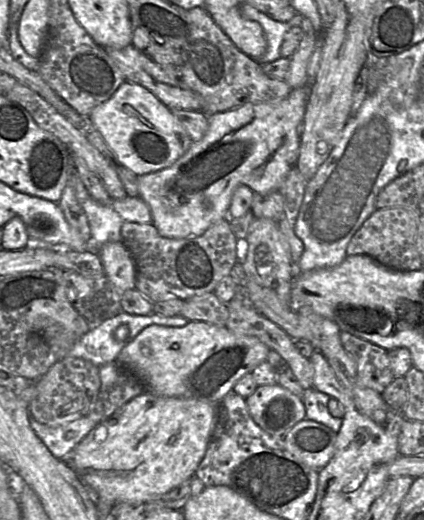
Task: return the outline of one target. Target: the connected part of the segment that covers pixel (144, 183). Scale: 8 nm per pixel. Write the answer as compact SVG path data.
M319 34L307 67L309 85L292 89L286 98L279 101L244 104L208 116L209 126L205 135L199 141L192 141L188 150L170 167L138 176L139 196L148 205L153 224L160 235L170 239L202 235L212 224L228 217L234 191L240 185L247 185L254 193L259 194L280 189L297 162L308 90L318 72L321 53L322 37Z

